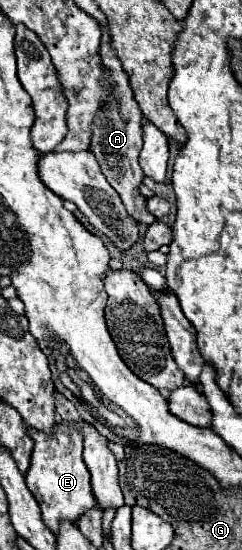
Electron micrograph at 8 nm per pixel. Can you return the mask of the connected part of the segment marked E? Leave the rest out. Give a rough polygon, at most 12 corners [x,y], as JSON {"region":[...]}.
{"region":[[28,427],[26,485],[58,531],[94,507],[78,429]]}

